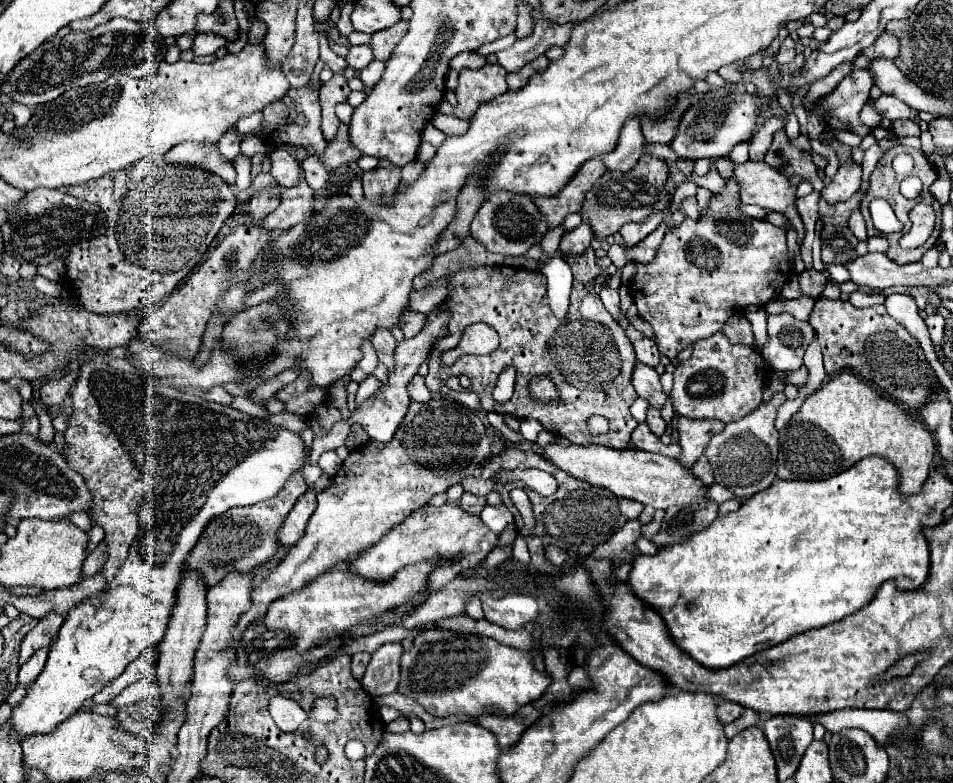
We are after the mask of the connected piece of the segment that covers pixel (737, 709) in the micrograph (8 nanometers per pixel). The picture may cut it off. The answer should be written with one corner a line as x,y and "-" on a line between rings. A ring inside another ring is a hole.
723,700
723,702
719,702
719,706
717,706
717,716
719,716
719,720
721,720
723,724
731,724
733,720
737,720
737,718
743,714
743,710
745,710
745,708
741,708
739,704

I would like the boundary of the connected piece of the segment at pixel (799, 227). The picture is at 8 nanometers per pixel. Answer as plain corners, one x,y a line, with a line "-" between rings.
745,162
745,164
733,166
733,180
739,184
739,202
741,204
757,204
761,208
785,214
787,220
797,230
797,242
799,244
803,242
805,226
803,226
801,216
795,208
795,186
791,186
791,182
783,174
779,174
775,168
767,166
765,162

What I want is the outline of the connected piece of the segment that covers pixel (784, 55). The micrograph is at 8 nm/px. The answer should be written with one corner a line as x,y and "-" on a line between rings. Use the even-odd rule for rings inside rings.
787,36
785,42
781,44
775,60
777,60
779,64
789,64
789,62
793,62
793,58
795,58
795,44
793,44
793,40

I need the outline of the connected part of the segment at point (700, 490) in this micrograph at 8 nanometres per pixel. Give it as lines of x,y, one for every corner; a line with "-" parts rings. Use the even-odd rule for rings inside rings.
557,442
545,444
541,456
567,472
573,478
585,480
593,486
601,486
611,490
619,498
637,500
643,506
653,506
667,510
669,506
685,506
685,504
705,504
705,486
693,480
691,470
683,468
675,458
667,458
661,454
651,454
635,448
613,450
607,446
591,444
591,446
561,446

